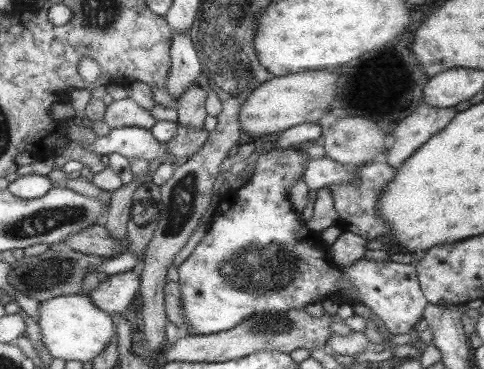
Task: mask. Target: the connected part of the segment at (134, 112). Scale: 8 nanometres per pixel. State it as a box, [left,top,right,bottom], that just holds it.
[101,98,156,130]

